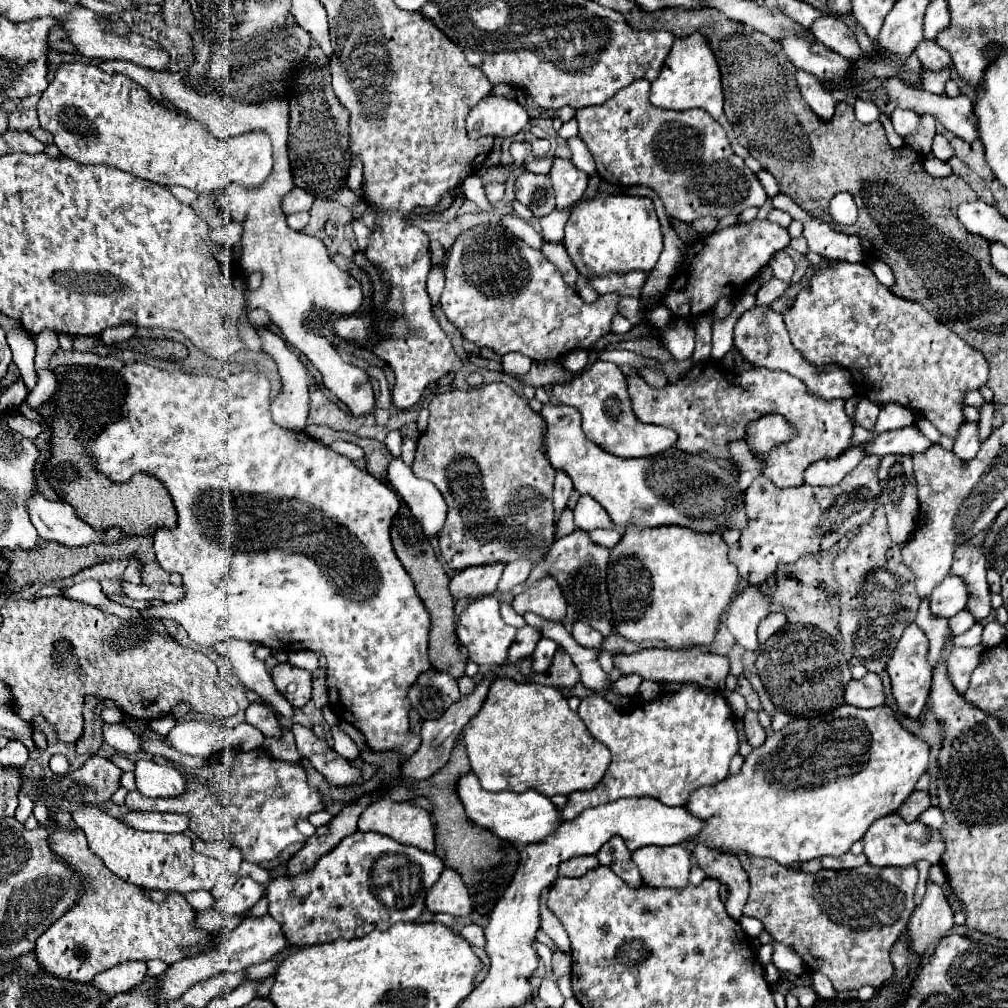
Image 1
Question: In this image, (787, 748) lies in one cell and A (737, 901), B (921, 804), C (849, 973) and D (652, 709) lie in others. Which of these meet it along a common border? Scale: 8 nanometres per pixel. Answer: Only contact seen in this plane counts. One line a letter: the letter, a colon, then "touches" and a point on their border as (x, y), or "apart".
A: touches (715, 849)
B: touches (905, 800)
C: touches (768, 858)
D: touches (703, 786)

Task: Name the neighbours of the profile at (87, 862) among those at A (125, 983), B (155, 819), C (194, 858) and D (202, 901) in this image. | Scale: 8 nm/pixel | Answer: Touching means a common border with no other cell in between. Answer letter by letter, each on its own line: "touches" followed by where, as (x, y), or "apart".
A: touches (114, 965)
B: apart
C: touches (104, 864)
D: touches (189, 903)

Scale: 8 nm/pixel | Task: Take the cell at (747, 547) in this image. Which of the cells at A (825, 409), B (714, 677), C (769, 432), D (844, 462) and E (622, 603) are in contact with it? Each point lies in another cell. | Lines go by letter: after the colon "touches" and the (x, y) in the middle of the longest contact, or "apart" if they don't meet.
A: touches (778, 485)
B: apart
C: apart
D: touches (840, 481)
E: touches (732, 562)

